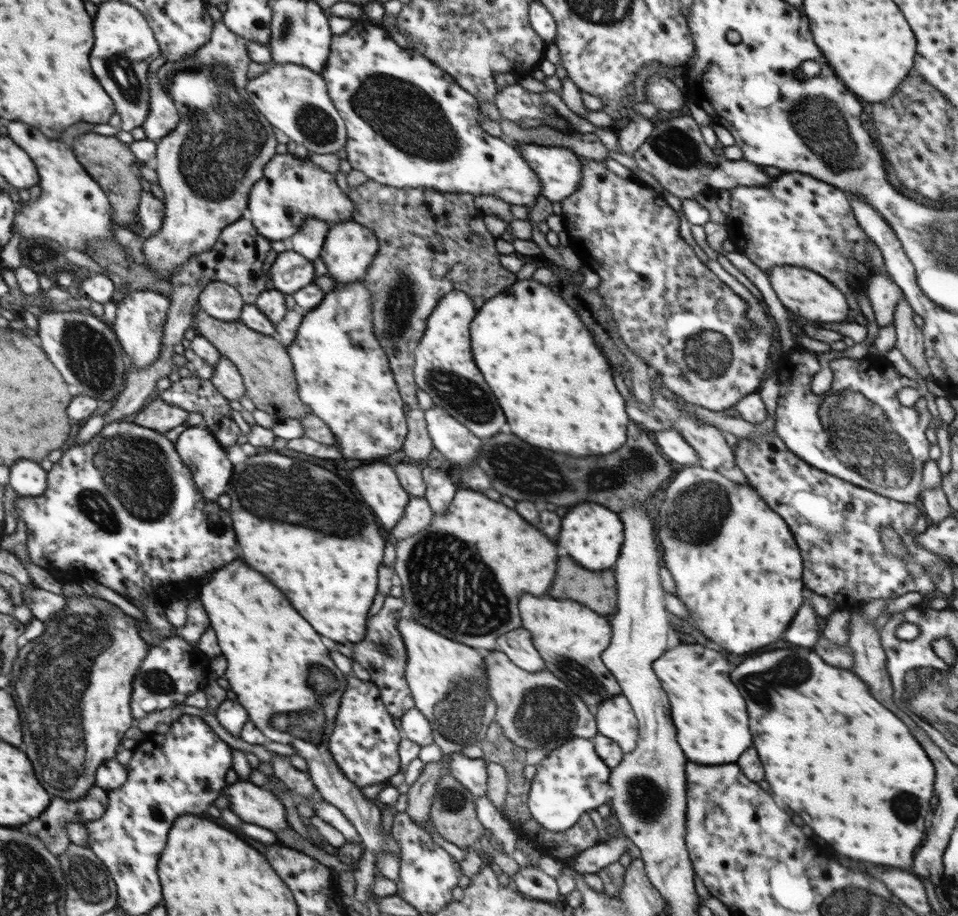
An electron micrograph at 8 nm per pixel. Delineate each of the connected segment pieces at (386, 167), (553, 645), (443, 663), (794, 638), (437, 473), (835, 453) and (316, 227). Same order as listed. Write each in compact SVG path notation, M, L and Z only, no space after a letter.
M365 17L359 18L353 21L353 25L344 34L333 35L331 51L321 75L325 80L327 93L343 118L347 130L347 143L345 144L347 159L354 170L364 172L370 180L394 188L424 188L424 190L470 193L473 195L492 194L508 204L524 206L528 210L531 210L536 199L543 195L541 178L524 158L519 144L515 146L507 144L500 137L488 134L481 127L478 120L479 111L477 110L480 105L479 102L448 73L438 68L431 59L422 56L415 50L410 51L408 48L400 47L389 34L384 32L382 26L378 26L375 22L368 21Z
M524 594L520 598L520 614L522 626L532 634L534 648L544 658L546 669L556 674L558 680L564 682L575 696L584 701L592 715L597 714L602 701L622 694L616 678L601 659L602 652L611 641L611 624L602 616L574 600L552 600L532 594Z
M412 616L400 619L397 622L397 629L402 635L407 650L405 680L415 702L415 708L420 710L430 722L434 743L440 747L442 762L446 763L454 753L461 752L468 746L478 745L494 722L496 704L494 704L494 700L491 700L488 692L484 657L478 652L478 649L462 646L460 642L439 635L438 632L414 621Z
M804 600L798 614L794 616L790 628L786 630L784 638L796 646L813 648L818 642L818 618L814 609Z
M423 464L421 471L427 486L424 498L428 501L430 508L435 514L446 512L459 488L450 480L450 476L439 468Z
M793 350L785 357L788 364L779 374L782 382L775 411L775 433L784 444L804 462L826 474L898 502L919 504L922 468L929 459L931 444L926 439L926 430L933 418L925 397L921 396L910 407L898 401L901 388L917 388L918 383L898 373L884 356L843 357L829 362L828 370L833 374L831 388L816 395L810 389L813 377L821 369L816 355Z
M308 218L298 233L287 241L289 249L314 262L321 255L330 228L327 222Z

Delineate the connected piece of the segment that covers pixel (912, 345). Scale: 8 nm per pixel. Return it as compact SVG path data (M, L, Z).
M906 298L900 300L893 314L893 324L897 334L895 348L916 368L922 378L932 376L924 352L922 329L914 323L914 311Z

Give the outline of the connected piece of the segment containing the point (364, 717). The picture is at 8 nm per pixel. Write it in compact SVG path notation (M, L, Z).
M353 674L345 676L348 686L330 733L330 753L346 778L356 786L364 788L369 784L384 784L400 772L402 732L394 726L393 717L388 713L374 683L359 680Z

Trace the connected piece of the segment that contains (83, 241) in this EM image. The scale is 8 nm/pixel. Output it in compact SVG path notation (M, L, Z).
M22 122L5 123L8 132L7 136L29 153L29 157L36 163L38 174L41 177L39 181L41 188L40 198L34 200L34 202L22 202L22 206L16 205L13 226L14 230L17 227L21 239L50 238L65 248L74 248L74 250L80 252L83 252L87 245L92 245L94 241L116 242L114 232L112 232L112 227L117 225L113 219L112 204L108 200L108 195L102 190L101 185L76 158L76 145L65 143L59 139L50 139L47 135L42 134L41 130L26 126Z

